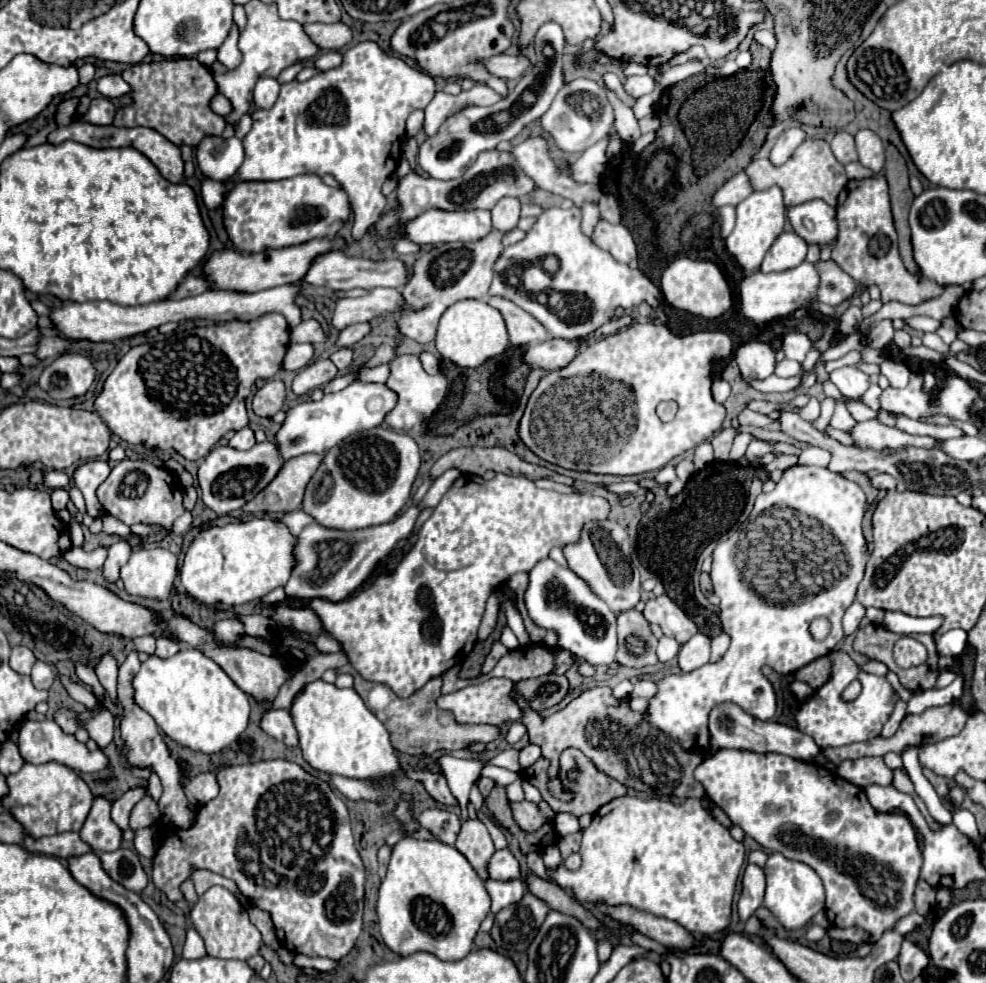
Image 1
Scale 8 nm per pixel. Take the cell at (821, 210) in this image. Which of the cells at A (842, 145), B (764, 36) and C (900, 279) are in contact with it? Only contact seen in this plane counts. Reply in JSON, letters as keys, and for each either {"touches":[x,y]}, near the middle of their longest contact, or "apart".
{"A":"apart","B":"apart","C":{"touches":[838,227]}}

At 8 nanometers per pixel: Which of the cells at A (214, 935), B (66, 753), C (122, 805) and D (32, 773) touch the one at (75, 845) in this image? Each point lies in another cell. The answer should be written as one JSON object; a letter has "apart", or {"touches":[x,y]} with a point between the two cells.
{"A":"apart","B":"apart","C":"apart","D":{"touches":[53,834]}}

